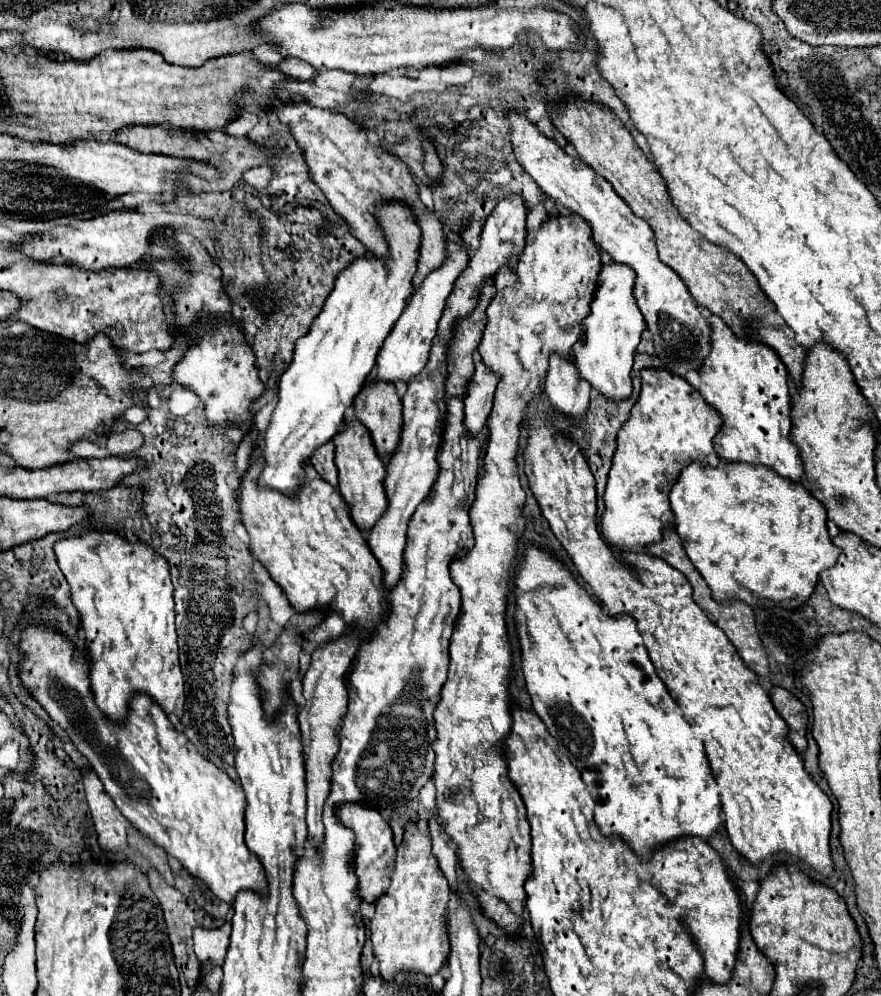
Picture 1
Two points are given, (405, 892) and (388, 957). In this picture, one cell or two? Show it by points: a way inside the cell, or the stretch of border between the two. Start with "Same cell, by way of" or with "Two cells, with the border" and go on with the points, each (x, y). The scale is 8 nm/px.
Same cell, by way of (396, 915), (389, 940)

